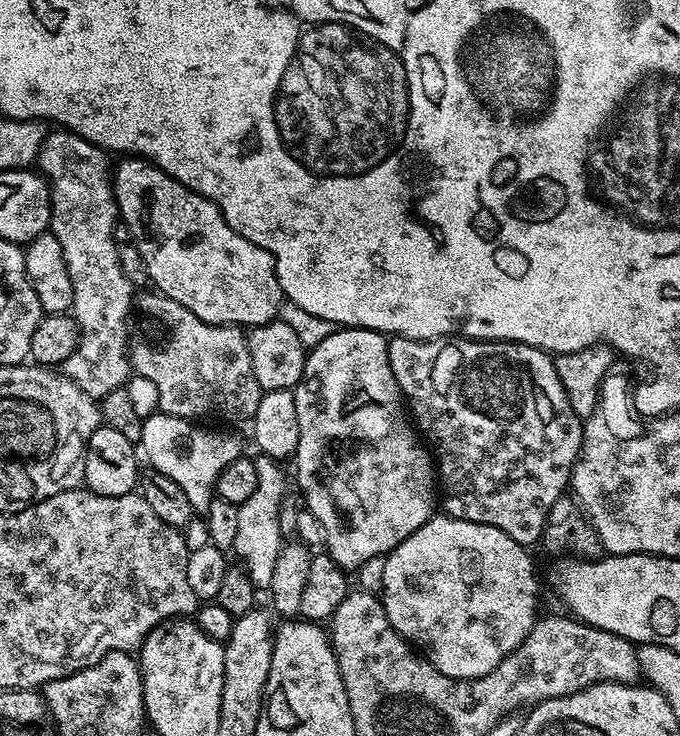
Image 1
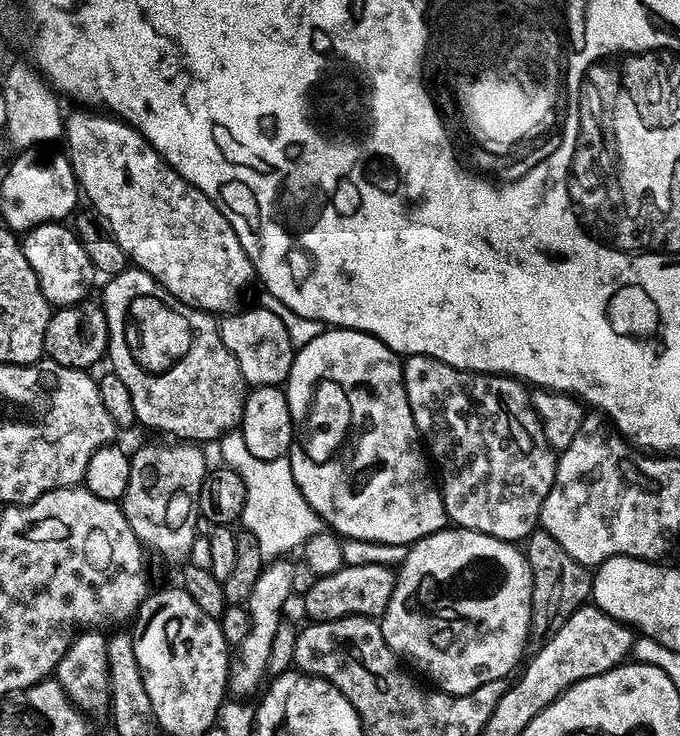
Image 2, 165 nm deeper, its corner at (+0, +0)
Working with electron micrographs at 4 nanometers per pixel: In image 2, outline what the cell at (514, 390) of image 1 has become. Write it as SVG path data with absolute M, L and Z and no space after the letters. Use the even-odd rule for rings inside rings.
M429 356L407 357L403 361L403 366L406 398L410 402L410 410L414 414L416 428L420 431L423 443L426 445L427 451L430 453L431 459L438 469L438 483L441 492L444 493L444 508L448 512L449 521L461 528L469 528L475 532L490 534L499 540L527 541L528 537L537 531L540 523L542 502L546 502L546 494L550 494L550 490L554 486L556 461L558 459L557 453L549 448L546 442L540 420L532 408L532 397L529 389L512 376L492 376L489 372L463 372L457 368L446 366L446 362L435 360Z

